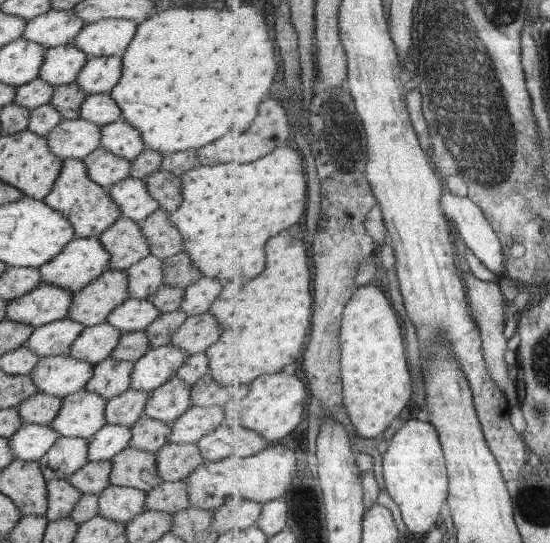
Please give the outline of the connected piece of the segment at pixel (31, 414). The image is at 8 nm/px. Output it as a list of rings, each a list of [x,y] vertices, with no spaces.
[[[37,392],[20,402],[17,409],[23,423],[51,425],[61,408],[61,404],[63,404],[61,396]]]

